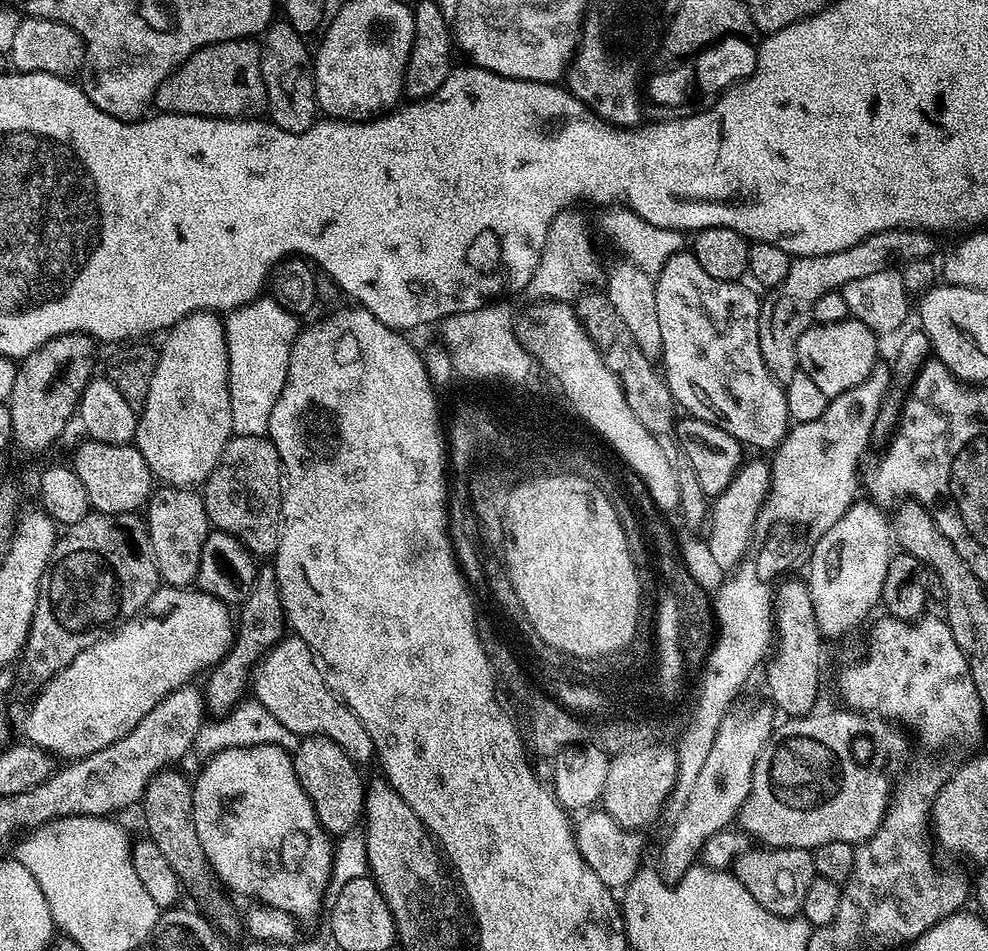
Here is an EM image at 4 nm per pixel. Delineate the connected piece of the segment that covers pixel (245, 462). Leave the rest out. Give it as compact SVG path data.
M233 435L216 469L204 481L202 495L208 523L215 531L233 536L253 557L275 557L280 541L282 469L278 450L267 436Z

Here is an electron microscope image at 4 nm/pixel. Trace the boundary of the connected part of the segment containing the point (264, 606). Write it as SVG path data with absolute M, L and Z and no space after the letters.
M261 567L257 571L255 583L247 589L247 596L239 605L238 611L240 616L238 612L238 623L234 628L234 643L220 663L207 673L208 685L203 685L202 688L207 711L216 718L226 715L245 699L250 688L252 669L286 635L286 617L276 587L275 567Z

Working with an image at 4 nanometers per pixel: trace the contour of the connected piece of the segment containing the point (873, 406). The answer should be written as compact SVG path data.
M884 362L877 363L872 373L858 386L831 397L822 418L814 418L814 422L805 424L793 423L789 427L782 443L775 449L776 457L771 457L772 485L758 518L824 520L826 530L830 530L830 526L834 526L834 522L838 522L838 518L842 518L842 514L850 510L850 506L858 499L856 487L859 484L861 487L862 484L862 480L859 480L860 459L863 458L868 443L873 443L874 422L886 403L884 395L887 394L892 380L894 381L893 369L889 365L887 368Z

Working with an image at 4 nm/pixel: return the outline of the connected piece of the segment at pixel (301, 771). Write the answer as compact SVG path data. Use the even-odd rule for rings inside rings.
M305 736L299 741L295 751L291 753L294 774L298 776L298 782L302 790L306 792L309 799L312 800L312 806L316 811L316 818L328 835L333 838L339 838L353 831L361 823L364 814L364 793L366 791L365 783L361 780L361 769L352 763L352 759L330 738L325 736Z

